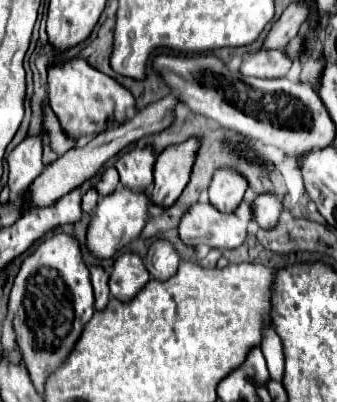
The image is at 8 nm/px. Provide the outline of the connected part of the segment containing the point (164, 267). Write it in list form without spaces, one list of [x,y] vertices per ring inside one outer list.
[[[163,238],[155,240],[149,246],[145,266],[147,266],[149,274],[157,280],[171,278],[171,274],[175,274],[177,266],[179,266],[179,256],[177,256],[173,244],[169,240],[163,240]]]

